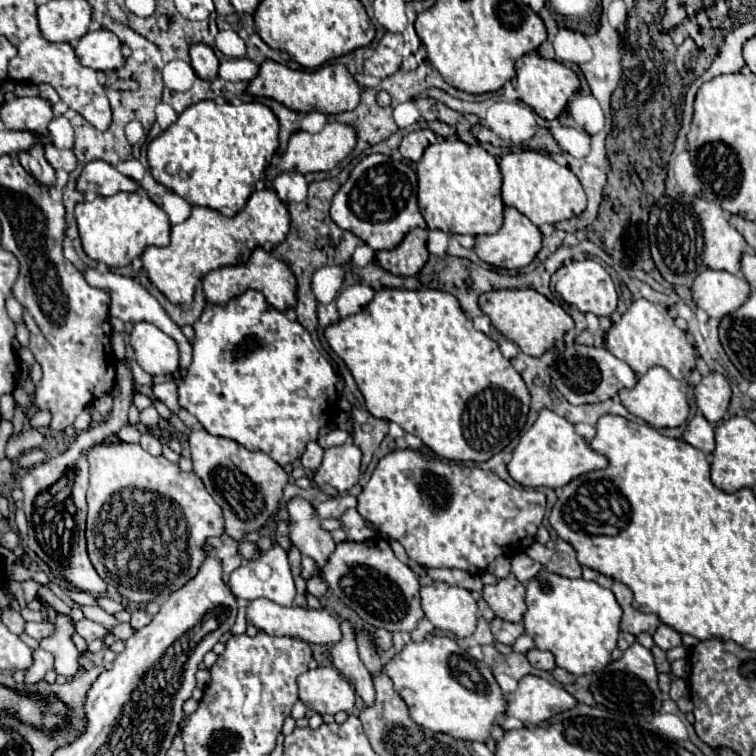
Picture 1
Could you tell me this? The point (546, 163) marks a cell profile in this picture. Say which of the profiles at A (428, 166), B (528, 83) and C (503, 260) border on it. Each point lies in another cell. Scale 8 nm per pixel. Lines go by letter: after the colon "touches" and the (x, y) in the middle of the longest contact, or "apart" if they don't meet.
A: touches (501, 182)
B: apart
C: touches (524, 214)

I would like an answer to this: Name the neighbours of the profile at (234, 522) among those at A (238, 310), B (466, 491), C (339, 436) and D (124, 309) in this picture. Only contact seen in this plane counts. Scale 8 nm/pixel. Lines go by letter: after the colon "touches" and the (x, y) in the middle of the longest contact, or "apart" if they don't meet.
A: touches (242, 445)
B: apart
C: apart
D: apart

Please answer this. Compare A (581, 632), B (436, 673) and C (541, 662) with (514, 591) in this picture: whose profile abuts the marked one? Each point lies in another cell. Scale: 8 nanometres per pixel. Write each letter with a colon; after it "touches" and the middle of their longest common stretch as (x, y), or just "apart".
A: touches (525, 603)
B: apart
C: apart

